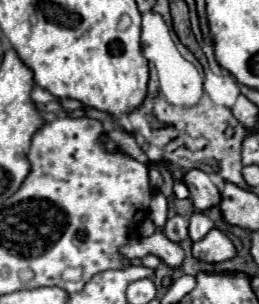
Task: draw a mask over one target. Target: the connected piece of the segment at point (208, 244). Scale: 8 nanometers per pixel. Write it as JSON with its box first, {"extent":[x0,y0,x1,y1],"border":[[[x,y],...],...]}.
{"extent":[192,228,236,264],"border":[[[218,228],[210,230],[202,240],[194,242],[194,246],[192,246],[192,256],[206,264],[230,260],[230,258],[234,258],[234,254],[236,254],[236,248],[232,246],[230,238],[226,234],[222,234]]]}

